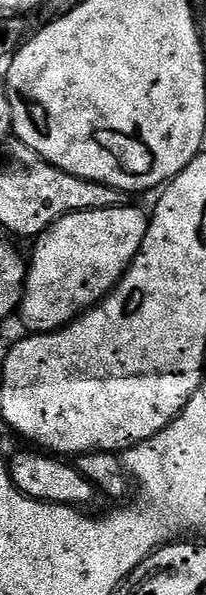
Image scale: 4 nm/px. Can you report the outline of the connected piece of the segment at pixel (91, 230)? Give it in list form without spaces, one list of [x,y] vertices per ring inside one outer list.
[[[129,205],[127,207],[111,207],[110,209],[94,209],[93,211],[75,211],[70,213],[66,217],[62,217],[56,223],[52,223],[44,230],[40,235],[35,236],[34,242],[36,243],[32,247],[32,259],[27,260],[26,274],[24,277],[24,295],[20,298],[20,305],[18,308],[18,315],[24,318],[24,323],[29,328],[27,329],[32,333],[43,333],[46,331],[58,331],[62,327],[67,327],[73,319],[78,318],[79,315],[83,315],[89,307],[96,306],[101,299],[105,299],[110,292],[116,287],[116,284],[120,282],[120,278],[128,272],[128,267],[134,261],[134,257],[140,251],[142,241],[146,237],[148,232],[149,216],[144,215],[139,211],[135,205]]]

